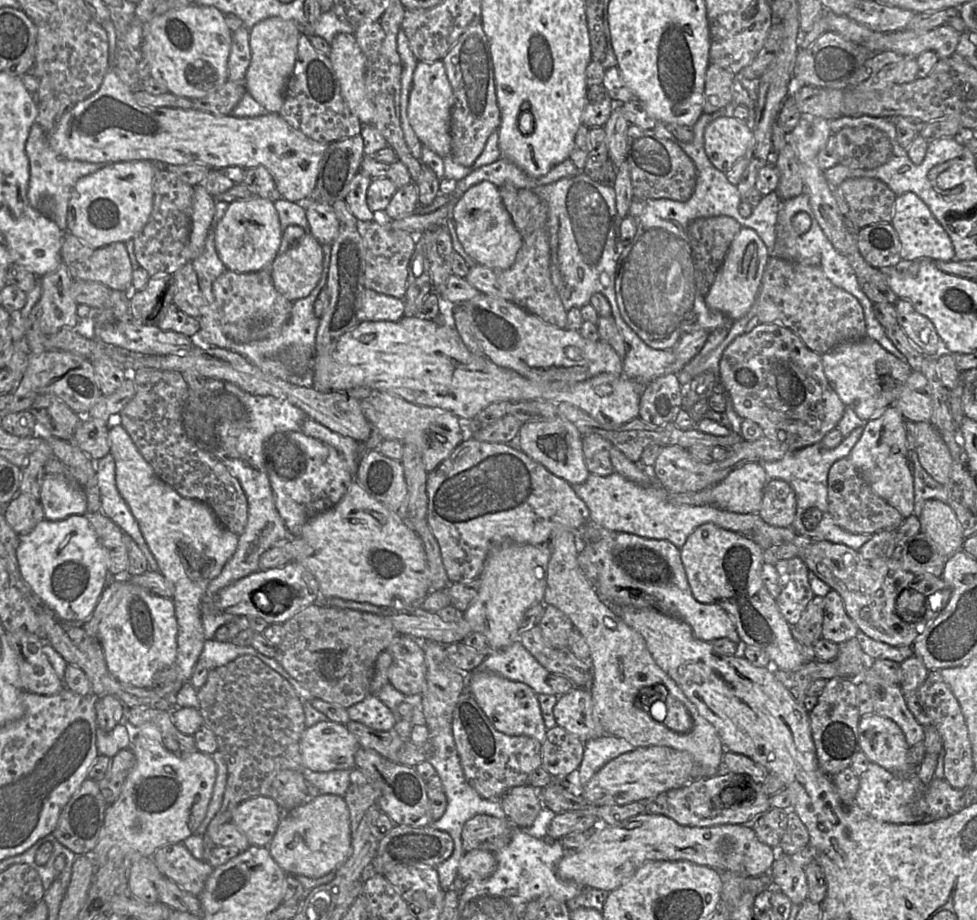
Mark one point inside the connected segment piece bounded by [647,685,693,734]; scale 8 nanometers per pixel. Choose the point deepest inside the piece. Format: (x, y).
(678, 719)

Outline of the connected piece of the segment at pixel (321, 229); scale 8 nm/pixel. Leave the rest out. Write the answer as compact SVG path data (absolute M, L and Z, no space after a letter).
M306 200L304 207L309 224L309 232L321 245L331 245L341 227L332 205Z

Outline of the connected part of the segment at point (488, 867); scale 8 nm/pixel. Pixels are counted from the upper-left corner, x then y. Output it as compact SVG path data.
M486 850L465 852L460 859L457 879L466 883L470 880L489 878L497 867L495 854Z

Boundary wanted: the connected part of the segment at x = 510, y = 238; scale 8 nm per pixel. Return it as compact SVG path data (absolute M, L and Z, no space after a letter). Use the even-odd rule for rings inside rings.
M489 181L471 186L456 202L453 216L459 241L478 264L499 269L513 265L523 240L502 201L499 187Z

